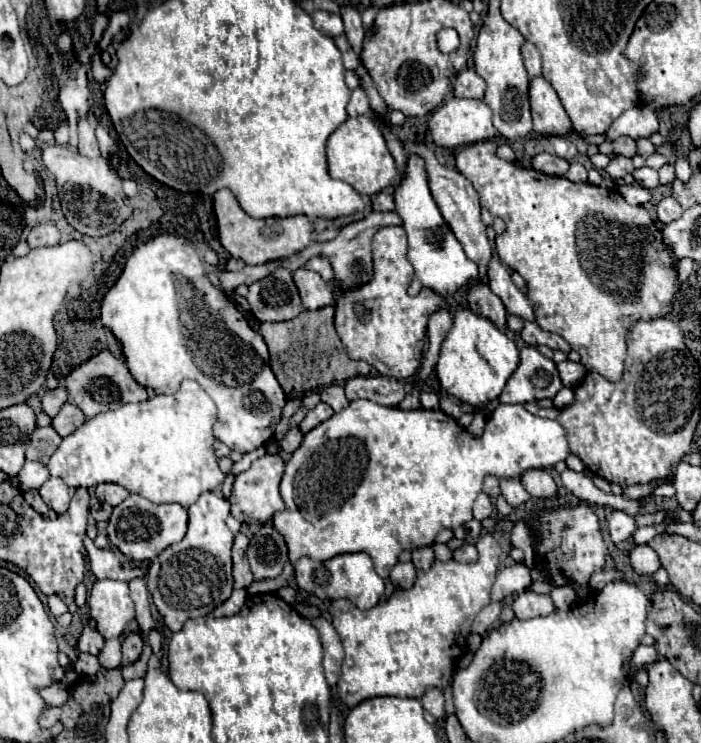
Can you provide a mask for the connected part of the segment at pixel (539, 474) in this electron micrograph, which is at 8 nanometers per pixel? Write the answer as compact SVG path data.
M530 469L522 475L524 489L538 499L554 499L558 495L558 487L548 471L542 469Z

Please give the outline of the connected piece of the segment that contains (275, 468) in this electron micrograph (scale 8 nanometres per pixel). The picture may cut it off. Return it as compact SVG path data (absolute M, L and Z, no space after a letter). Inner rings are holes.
M266 453L264 457L256 459L248 471L240 473L236 479L234 479L234 485L232 485L232 495L230 495L230 505L232 505L232 515L242 521L242 523L266 523L272 519L272 515L276 511L282 511L284 509L284 501L280 497L280 491L278 491L278 485L280 485L280 479L282 479L282 473L284 473L284 459L278 455L278 453Z

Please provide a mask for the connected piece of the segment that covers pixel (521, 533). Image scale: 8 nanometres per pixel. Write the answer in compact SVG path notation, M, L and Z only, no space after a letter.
M516 521L512 531L510 531L510 543L514 547L520 547L526 553L526 565L534 567L534 559L536 559L536 549L534 549L534 537L530 533L530 529L526 527L524 521Z

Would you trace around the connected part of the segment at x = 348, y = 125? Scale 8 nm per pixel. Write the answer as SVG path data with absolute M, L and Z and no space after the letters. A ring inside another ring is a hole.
M372 115L348 117L328 139L328 167L330 177L350 183L362 195L374 195L392 185L398 177L396 161L388 151L380 125L372 119Z

